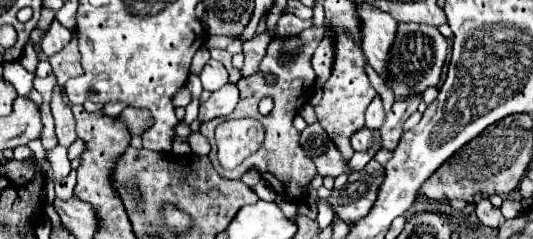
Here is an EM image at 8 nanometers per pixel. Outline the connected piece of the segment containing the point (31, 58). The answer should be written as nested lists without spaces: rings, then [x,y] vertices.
[[[27,42],[27,46],[25,46],[23,56],[21,56],[19,62],[23,64],[25,70],[35,72],[35,68],[37,68],[37,54],[35,54],[35,44],[33,44],[33,42]]]

